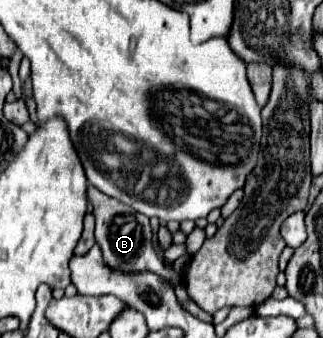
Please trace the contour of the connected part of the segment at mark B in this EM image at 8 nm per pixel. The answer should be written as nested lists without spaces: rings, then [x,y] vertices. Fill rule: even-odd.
[[[87,187],[87,199],[89,203],[93,205],[93,215],[95,215],[95,239],[97,243],[101,245],[101,251],[103,251],[103,259],[109,267],[113,269],[119,269],[119,271],[127,271],[127,273],[133,273],[133,271],[153,271],[161,277],[171,277],[171,283],[177,287],[179,285],[179,279],[175,275],[173,269],[167,269],[159,257],[155,255],[153,251],[153,245],[151,245],[151,227],[149,227],[149,217],[137,213],[133,207],[127,207],[119,201],[115,201],[113,197],[109,195],[103,195],[99,189],[95,187]]]

